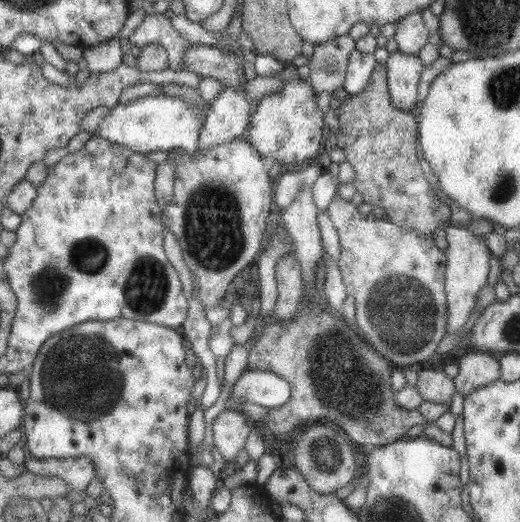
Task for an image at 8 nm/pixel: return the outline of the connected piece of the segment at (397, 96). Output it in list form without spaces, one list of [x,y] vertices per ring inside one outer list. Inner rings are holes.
[[[403,53],[389,54],[386,62],[387,85],[391,104],[399,111],[418,107],[417,84],[425,67],[420,57]]]

